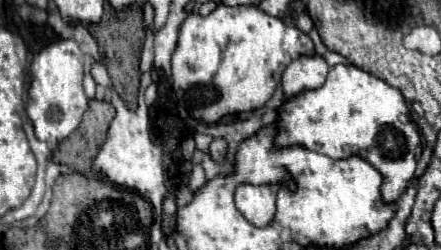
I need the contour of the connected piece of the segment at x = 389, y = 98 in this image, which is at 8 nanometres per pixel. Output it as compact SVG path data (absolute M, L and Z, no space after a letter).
M335 65L331 67L327 81L319 89L305 89L293 97L289 97L279 109L277 109L277 135L275 135L275 147L305 147L323 155L329 155L331 159L347 159L353 153L369 161L373 169L377 169L383 177L381 183L381 201L391 205L395 203L405 189L411 185L411 179L417 169L417 157L421 155L421 133L417 123L411 119L407 101L403 99L401 91L397 87L387 85L383 79L375 77L373 73L367 73L355 65Z

